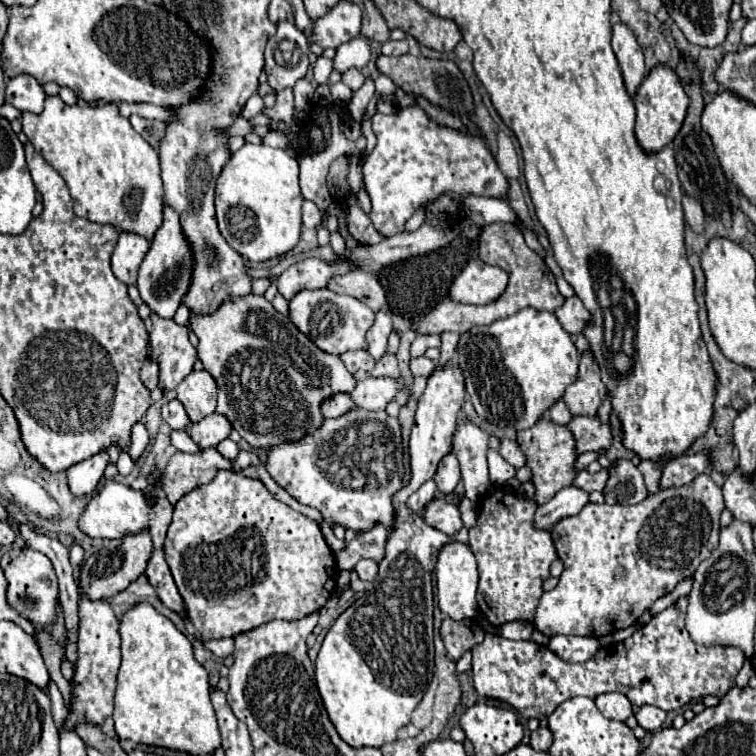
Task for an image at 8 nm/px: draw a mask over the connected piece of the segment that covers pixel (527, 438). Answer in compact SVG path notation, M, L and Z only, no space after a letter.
M540 419L532 429L520 431L518 441L532 467L532 481L536 485L536 503L546 503L546 499L554 497L554 493L572 483L576 475L574 461L578 459L578 453L574 451L574 443L570 443L570 435L566 435L566 431L562 431L558 423Z

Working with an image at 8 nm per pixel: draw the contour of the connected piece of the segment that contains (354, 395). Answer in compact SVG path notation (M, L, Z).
M366 377L362 381L356 381L354 389L348 393L356 407L378 411L384 409L392 399L396 399L396 393L404 391L404 385L398 385L394 379L374 379Z

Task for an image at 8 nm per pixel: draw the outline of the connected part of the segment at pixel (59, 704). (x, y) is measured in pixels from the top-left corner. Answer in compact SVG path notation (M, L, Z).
M48 681L48 695L52 699L52 719L62 729L62 725L66 721L66 715L68 715L68 709L66 709L66 703L64 703L64 699L62 699L54 681Z

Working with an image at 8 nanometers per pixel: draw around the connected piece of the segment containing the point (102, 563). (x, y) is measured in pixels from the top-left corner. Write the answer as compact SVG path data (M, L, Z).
M146 531L138 535L126 535L122 539L110 539L104 543L98 561L94 565L82 565L82 575L78 583L78 591L84 593L90 601L100 601L100 599L110 599L116 593L124 591L132 581L136 581L144 569L146 569L146 559L152 555L152 541Z

